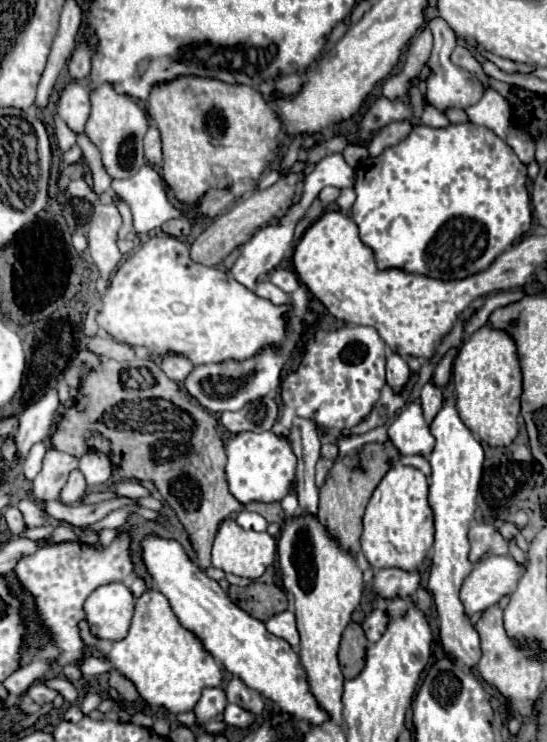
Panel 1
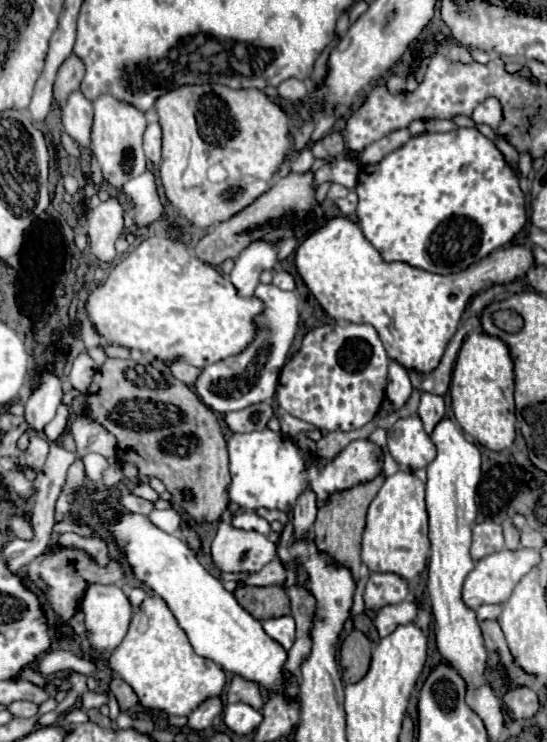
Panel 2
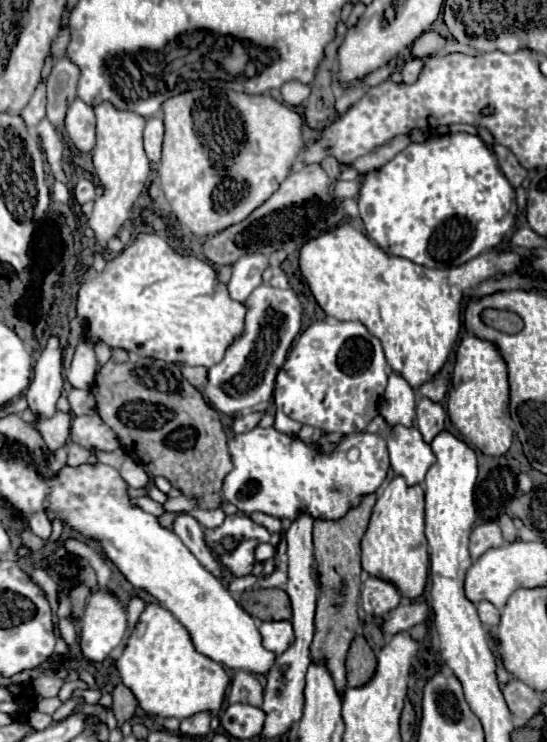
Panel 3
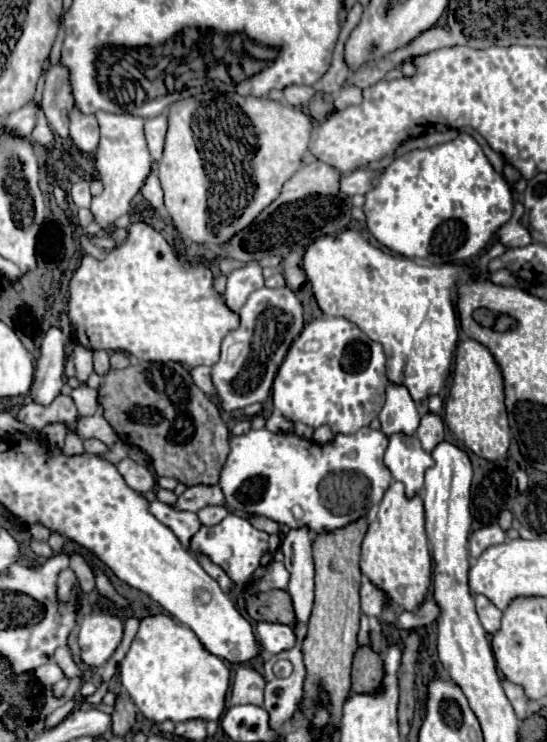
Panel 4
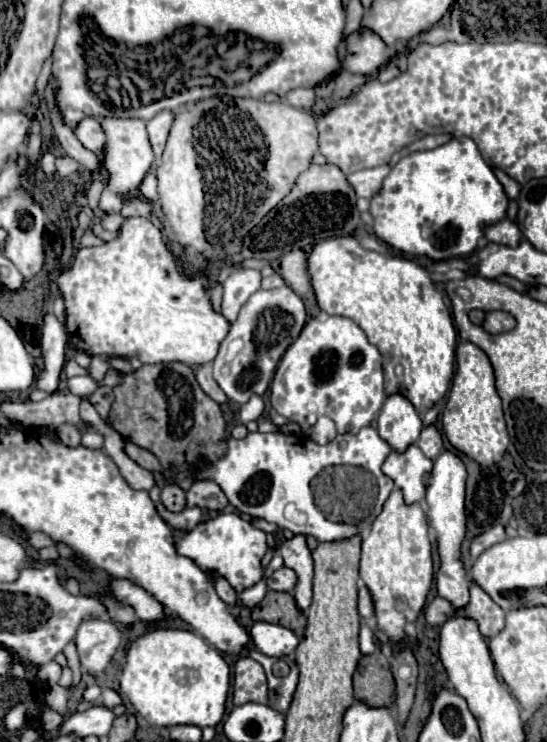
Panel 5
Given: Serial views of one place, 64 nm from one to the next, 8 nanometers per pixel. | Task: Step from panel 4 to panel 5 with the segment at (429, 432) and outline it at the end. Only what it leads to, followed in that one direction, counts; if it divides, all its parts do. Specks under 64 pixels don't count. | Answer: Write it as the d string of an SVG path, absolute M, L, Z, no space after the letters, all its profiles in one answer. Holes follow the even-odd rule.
M430 424L430 426L424 426L424 428L422 428L420 438L418 438L418 446L420 446L420 450L422 450L430 460L434 460L434 458L440 454L440 450L444 448L444 444L442 444L442 434L440 434L440 430L436 428L436 424Z

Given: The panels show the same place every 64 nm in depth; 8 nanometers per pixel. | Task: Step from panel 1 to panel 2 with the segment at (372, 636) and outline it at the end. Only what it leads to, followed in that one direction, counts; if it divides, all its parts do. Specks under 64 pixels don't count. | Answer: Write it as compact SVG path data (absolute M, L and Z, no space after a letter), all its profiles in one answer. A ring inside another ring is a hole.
M400 602L400 604L388 604L380 608L372 620L376 632L380 638L388 636L398 624L408 624L416 618L418 604L416 602Z

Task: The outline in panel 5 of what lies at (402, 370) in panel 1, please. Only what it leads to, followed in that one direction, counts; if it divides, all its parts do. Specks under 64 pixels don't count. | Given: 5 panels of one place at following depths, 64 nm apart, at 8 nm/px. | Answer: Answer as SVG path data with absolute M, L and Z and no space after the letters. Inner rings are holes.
M392 394L386 398L382 412L378 414L380 436L398 452L404 452L412 442L418 440L422 430L422 420L412 408L406 396Z

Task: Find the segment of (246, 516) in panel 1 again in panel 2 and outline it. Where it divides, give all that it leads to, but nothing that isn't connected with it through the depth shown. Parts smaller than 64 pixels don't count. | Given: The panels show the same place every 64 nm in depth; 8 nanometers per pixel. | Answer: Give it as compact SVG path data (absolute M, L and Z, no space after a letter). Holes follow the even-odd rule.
M240 512L234 516L232 522L236 528L242 528L242 530L256 530L262 534L270 534L270 524L256 512Z

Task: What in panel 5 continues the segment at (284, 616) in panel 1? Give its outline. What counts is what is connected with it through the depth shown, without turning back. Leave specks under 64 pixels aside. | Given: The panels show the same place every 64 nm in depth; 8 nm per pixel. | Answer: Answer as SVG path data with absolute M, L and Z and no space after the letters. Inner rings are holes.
M256 622L250 630L250 636L252 636L254 646L262 654L274 656L274 658L290 656L298 646L298 636L280 624Z

